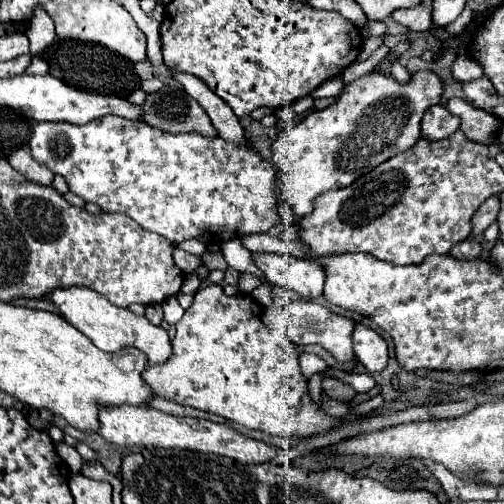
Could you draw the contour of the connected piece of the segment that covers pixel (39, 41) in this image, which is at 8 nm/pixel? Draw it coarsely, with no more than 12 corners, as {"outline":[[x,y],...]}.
{"outline":[[43,7],[31,17],[27,37],[33,55],[55,41],[55,25]]}

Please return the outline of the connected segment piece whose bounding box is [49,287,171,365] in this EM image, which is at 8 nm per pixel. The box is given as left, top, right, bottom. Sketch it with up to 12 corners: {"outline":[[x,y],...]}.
{"outline":[[87,287],[49,301],[101,351],[135,347],[149,365],[171,355],[163,327]]}

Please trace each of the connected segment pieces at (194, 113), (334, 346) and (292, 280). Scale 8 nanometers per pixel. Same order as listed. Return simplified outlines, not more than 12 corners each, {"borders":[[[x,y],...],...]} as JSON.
{"borders":[[[179,83],[147,93],[143,123],[217,137],[211,119]],[[289,301],[287,337],[351,361],[355,321],[311,301]],[[251,253],[269,283],[305,299],[323,295],[319,263],[275,253]]]}

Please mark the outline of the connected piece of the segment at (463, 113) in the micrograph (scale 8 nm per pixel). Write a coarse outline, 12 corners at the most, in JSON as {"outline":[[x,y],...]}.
{"outline":[[447,101],[461,117],[459,129],[467,139],[491,147],[495,115],[475,109],[467,101]]}

